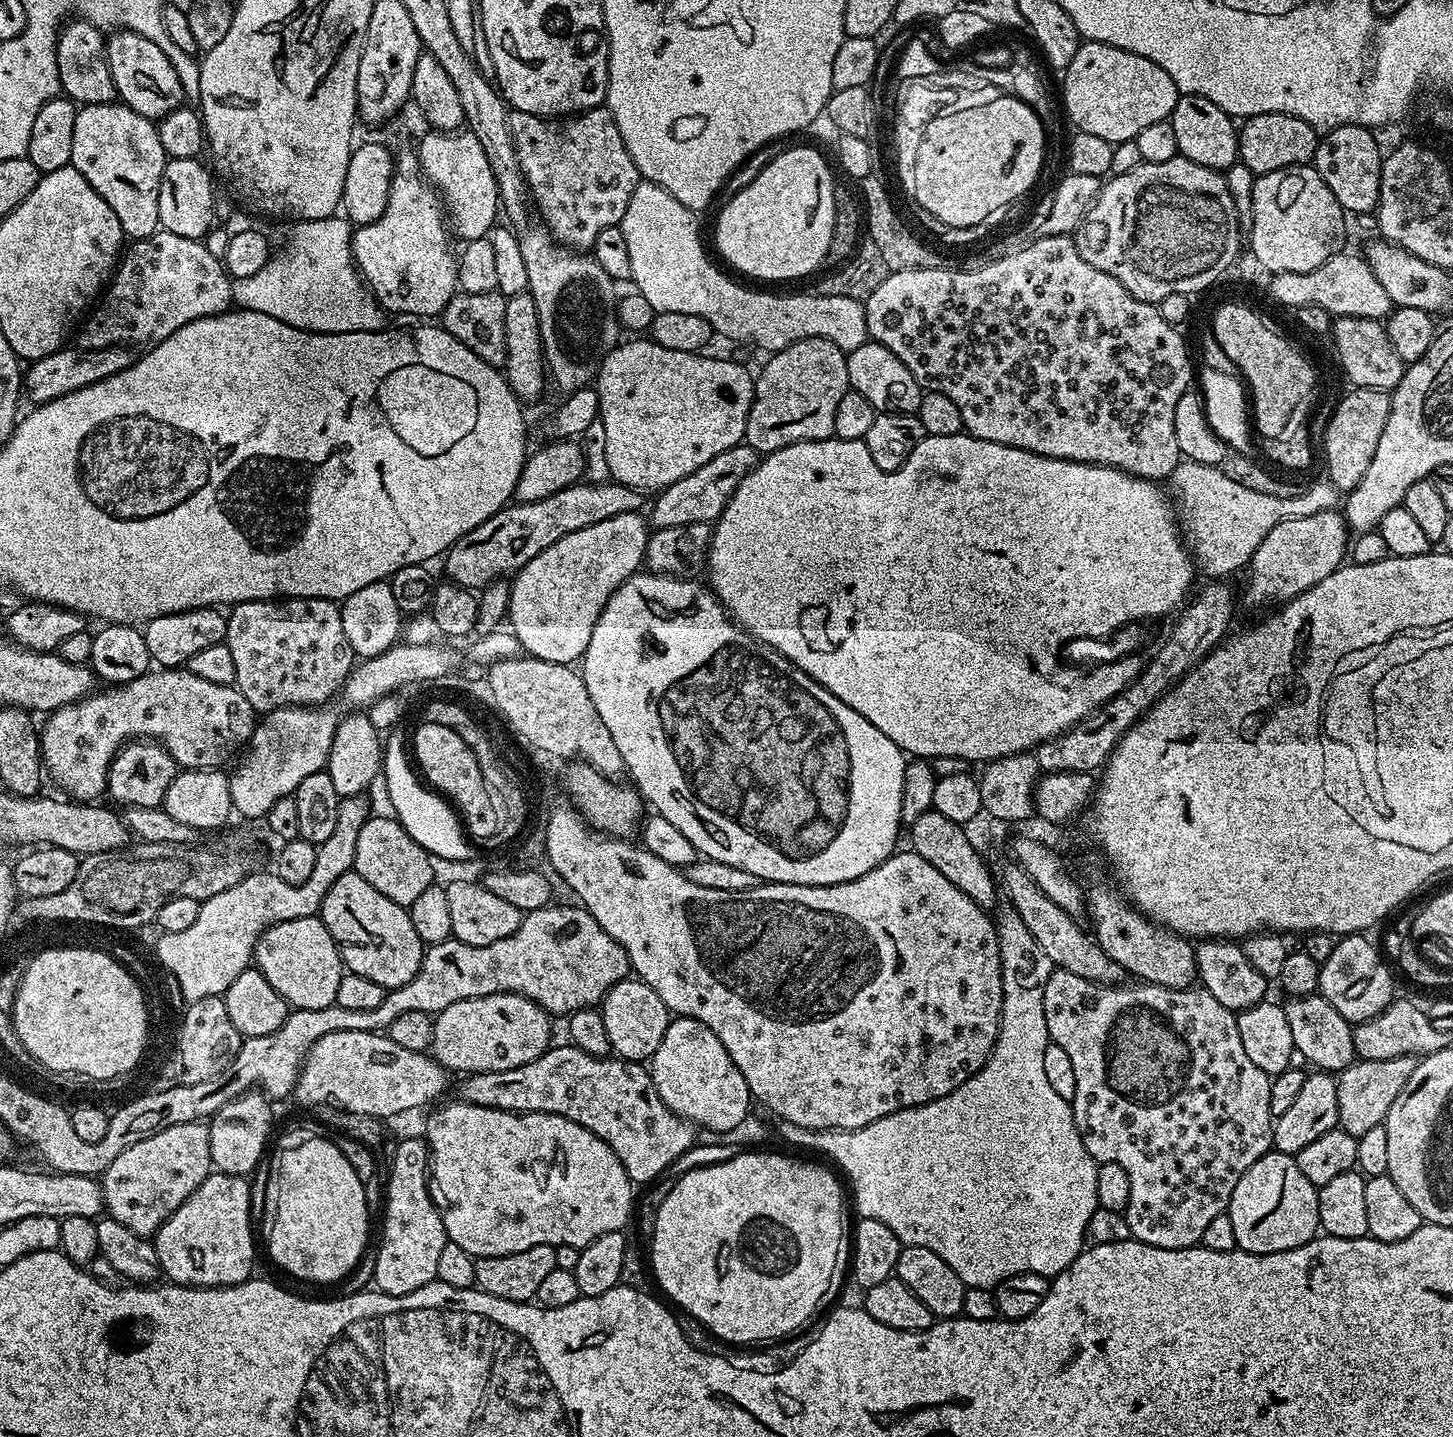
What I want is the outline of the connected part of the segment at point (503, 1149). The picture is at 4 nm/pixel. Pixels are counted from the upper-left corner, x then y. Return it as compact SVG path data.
M455 1103L448 1104L445 1108L437 1107L435 1109L437 1112L428 1120L426 1143L430 1153L430 1184L435 1189L432 1192L432 1201L437 1206L443 1205L444 1207L442 1212L444 1229L448 1232L449 1241L462 1246L462 1250L466 1250L466 1254L470 1254L473 1258L518 1254L518 1250L530 1250L530 1246L542 1246L543 1244L553 1246L565 1244L581 1249L590 1242L594 1242L602 1234L627 1229L628 1219L632 1216L634 1185L632 1179L626 1174L622 1162L618 1162L614 1150L610 1150L610 1146L606 1142L602 1142L602 1138L598 1138L594 1134L590 1134L590 1130L554 1114L507 1112L501 1108L483 1108L477 1104Z

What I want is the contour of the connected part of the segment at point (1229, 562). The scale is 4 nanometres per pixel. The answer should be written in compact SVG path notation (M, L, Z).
M1181 459L1180 464L1172 471L1171 484L1170 496L1174 501L1175 511L1178 513L1178 527L1182 533L1183 543L1191 559L1195 563L1196 560L1200 563L1201 570L1208 575L1208 578L1228 578L1231 572L1236 572L1239 568L1240 571L1247 569L1248 561L1251 560L1254 550L1258 550L1262 538L1266 538L1266 534L1270 534L1270 530L1274 530L1278 522L1333 511L1337 507L1336 499L1338 499L1336 487L1327 482L1312 484L1309 488L1305 487L1294 498L1274 498L1274 494L1261 494L1259 490L1249 490L1247 486L1226 478L1226 474L1222 474L1218 466L1211 468L1205 464L1185 459Z

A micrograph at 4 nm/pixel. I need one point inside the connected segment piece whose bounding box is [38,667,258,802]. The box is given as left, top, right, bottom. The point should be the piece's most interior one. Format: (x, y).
(201, 724)

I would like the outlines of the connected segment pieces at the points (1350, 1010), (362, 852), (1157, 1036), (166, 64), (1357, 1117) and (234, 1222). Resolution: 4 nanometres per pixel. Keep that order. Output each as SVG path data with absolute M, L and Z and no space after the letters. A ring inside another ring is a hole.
M1349 934L1337 939L1334 954L1320 965L1319 995L1325 996L1342 1018L1355 1026L1374 1018L1394 999L1392 972L1387 968L1381 949L1364 934Z
M369 815L362 826L362 831L358 833L358 846L354 849L354 870L366 878L366 882L370 882L378 894L390 898L390 902L407 906L414 902L414 898L420 897L426 886L434 883L434 860L397 819L388 816Z
M1059 970L1052 971L1044 987L1044 997L1042 998L1042 1006L1046 1014L1046 1026L1048 1027L1048 1038L1051 1043L1062 1046L1062 1050L1066 1050L1066 1055L1070 1057L1070 1063L1074 1065L1074 1079L1078 1083L1074 1085L1074 1098L1070 1103L1072 1105L1072 1113L1074 1114L1074 1126L1082 1138L1082 1146L1086 1146L1086 1150L1096 1159L1097 1165L1117 1164L1118 1166L1122 1166L1122 1170L1126 1170L1126 1178L1130 1178L1130 1202L1126 1206L1123 1216L1125 1222L1129 1224L1131 1239L1142 1242L1143 1244L1149 1244L1150 1246L1165 1248L1166 1250L1194 1248L1200 1244L1202 1230L1206 1230L1207 1224L1210 1223L1213 1218L1218 1218L1227 1213L1228 1203L1234 1194L1234 1186L1238 1186L1238 1178L1242 1178L1242 1174L1246 1174L1246 1170L1250 1170L1250 1166L1254 1166L1254 1162L1258 1162L1258 1158L1262 1158L1266 1153L1273 1151L1272 1125L1274 1123L1274 1117L1270 1110L1270 1092L1273 1077L1267 1076L1262 1070L1258 1070L1258 1066L1254 1066L1254 1061L1246 1055L1246 1050L1242 1047L1242 1034L1238 1034L1237 1013L1226 1010L1226 1006L1222 1006L1222 1002L1218 1002L1218 998L1214 998L1214 994L1207 992L1203 986L1167 988L1166 986L1158 986L1157 984L1132 982L1129 988L1124 987L1125 986L1117 986L1115 984L1095 984L1086 978L1078 978L1078 974L1070 974L1069 972Z
M116 30L107 37L106 45L117 97L129 108L142 114L147 120L156 122L160 117L170 114L170 110L185 103L182 82L178 82L178 74L174 74L170 58L166 58L166 54L162 54L162 50L158 50L158 46L150 42L150 38L142 38L142 34L127 30Z
M1415 1056L1385 1060L1357 1059L1343 1068L1336 1076L1338 1127L1346 1130L1346 1134L1358 1137L1368 1133L1373 1126L1383 1124L1390 1114L1390 1106L1394 1106L1394 1098L1402 1094L1402 1086L1406 1086L1410 1074L1414 1074L1417 1063Z
M213 1171L202 1182L202 1186L198 1186L198 1190L194 1190L194 1194L190 1194L190 1198L186 1198L186 1202L182 1204L174 1212L172 1217L156 1232L154 1237L154 1245L157 1252L157 1262L160 1264L160 1271L171 1283L185 1284L188 1288L225 1288L226 1286L234 1286L241 1284L243 1280L249 1279L253 1275L252 1263L256 1260L256 1244L252 1241L252 1192L248 1189L249 1181L243 1176L231 1176L225 1172Z

